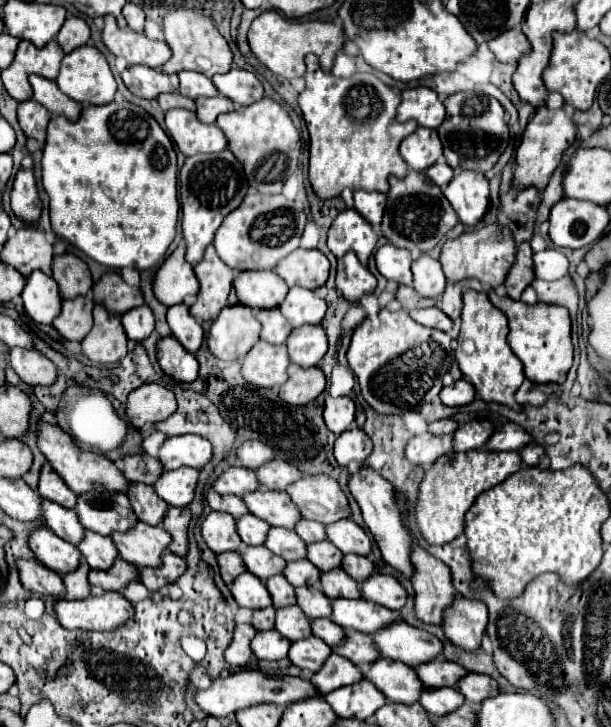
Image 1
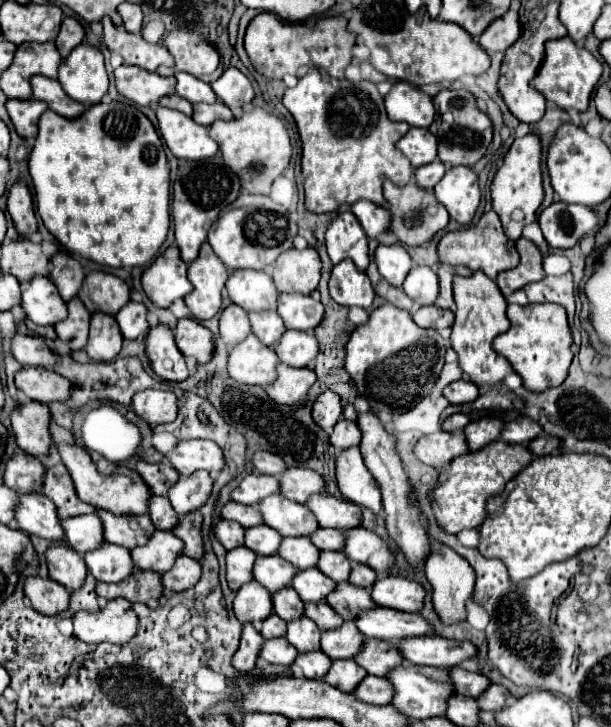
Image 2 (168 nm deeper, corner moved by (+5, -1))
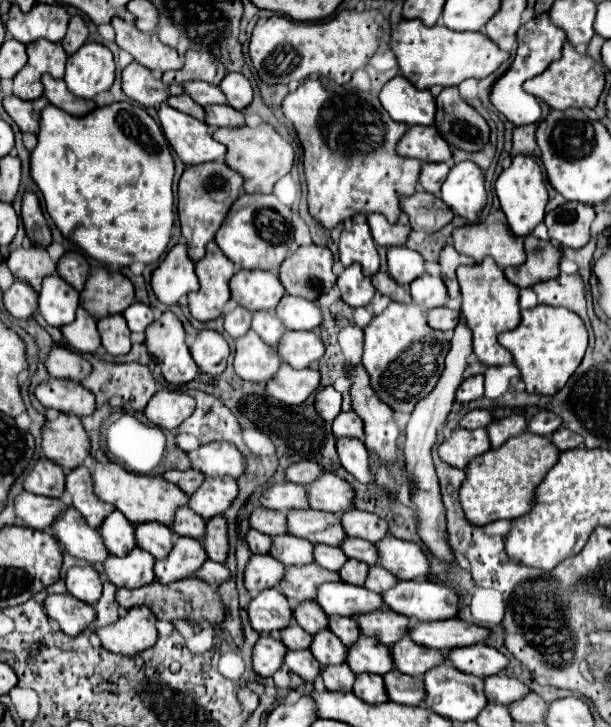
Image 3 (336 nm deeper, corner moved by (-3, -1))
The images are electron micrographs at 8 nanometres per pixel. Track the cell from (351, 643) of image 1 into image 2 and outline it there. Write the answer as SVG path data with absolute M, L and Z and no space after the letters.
M364 638L360 652L354 656L354 662L362 666L368 674L384 676L388 668L394 668L396 664L402 664L404 660L400 660L400 652L396 652L394 642Z

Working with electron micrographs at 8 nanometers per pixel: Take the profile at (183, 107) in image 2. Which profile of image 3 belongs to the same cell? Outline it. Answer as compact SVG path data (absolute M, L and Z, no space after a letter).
M188 94L172 96L172 98L168 100L168 104L170 104L172 108L176 108L176 110L180 110L180 112L184 112L184 114L190 114L190 116L194 116L196 120L202 120L202 122L204 122L204 116L206 116L204 108L202 108L200 104L196 104Z

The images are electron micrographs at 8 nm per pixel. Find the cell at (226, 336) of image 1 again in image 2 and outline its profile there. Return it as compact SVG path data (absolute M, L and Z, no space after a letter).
M230 304L230 306L220 314L220 338L222 338L224 344L236 346L236 344L240 344L250 332L252 332L252 328L250 328L248 314L246 314L240 306Z

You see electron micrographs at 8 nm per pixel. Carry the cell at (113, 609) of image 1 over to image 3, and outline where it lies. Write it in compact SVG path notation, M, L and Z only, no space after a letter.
M146 606L132 608L118 622L98 628L96 634L106 650L122 656L136 656L156 644L156 616Z

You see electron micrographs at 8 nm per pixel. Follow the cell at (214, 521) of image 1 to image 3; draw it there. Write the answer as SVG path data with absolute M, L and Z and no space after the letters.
M250 530L246 534L246 542L248 542L248 546L250 546L250 550L254 554L268 554L270 546L272 546L272 538L262 534L262 532L258 532L258 530Z

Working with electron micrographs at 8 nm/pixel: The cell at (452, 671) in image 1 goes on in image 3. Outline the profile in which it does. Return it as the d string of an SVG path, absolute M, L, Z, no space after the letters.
M504 672L484 678L484 686L486 686L488 700L496 702L496 704L504 704L504 706L514 704L532 692L524 682L520 682L518 678L512 678Z

